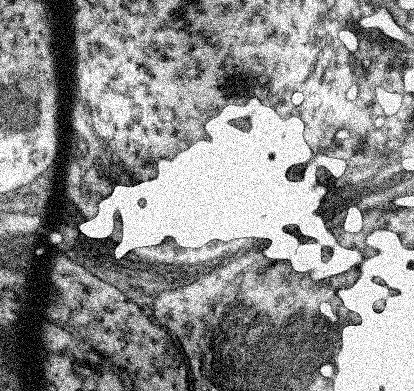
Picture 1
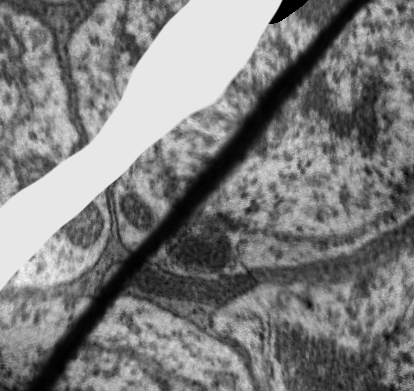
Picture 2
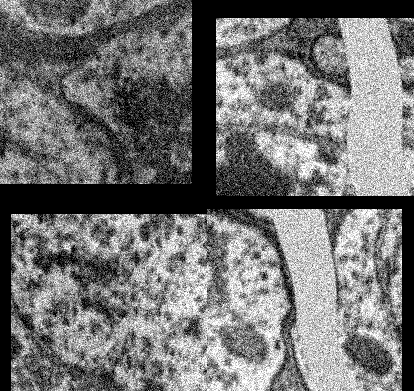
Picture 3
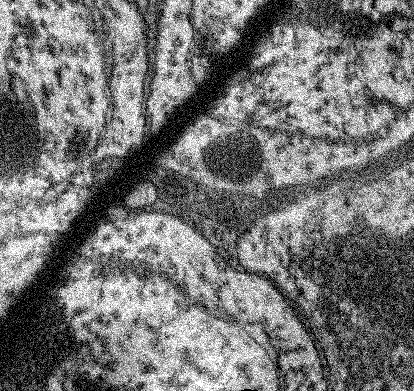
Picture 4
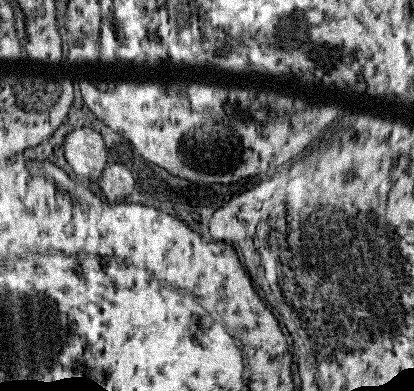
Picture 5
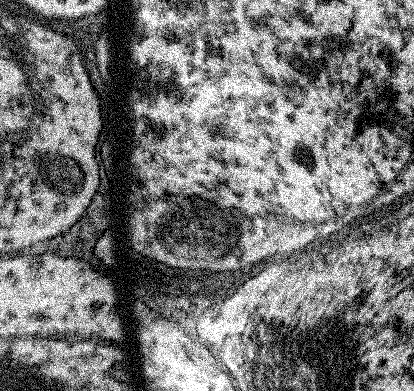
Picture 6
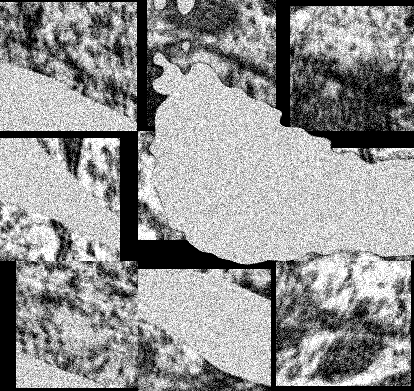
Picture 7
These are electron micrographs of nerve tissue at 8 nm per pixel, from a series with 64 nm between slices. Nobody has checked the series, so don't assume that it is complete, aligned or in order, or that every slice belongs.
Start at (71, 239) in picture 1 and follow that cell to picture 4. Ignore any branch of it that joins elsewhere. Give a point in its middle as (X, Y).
(140, 196)

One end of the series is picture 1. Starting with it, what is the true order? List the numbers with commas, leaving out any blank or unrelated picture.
1, 7, 3, 6, 2, 5, 4

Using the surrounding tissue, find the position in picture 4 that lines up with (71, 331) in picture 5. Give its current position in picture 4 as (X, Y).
(72, 342)

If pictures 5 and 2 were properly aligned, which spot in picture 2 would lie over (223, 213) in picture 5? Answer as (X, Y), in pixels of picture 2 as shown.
(223, 310)

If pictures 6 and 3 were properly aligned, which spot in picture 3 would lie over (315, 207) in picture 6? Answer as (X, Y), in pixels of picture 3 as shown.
(191, 379)

